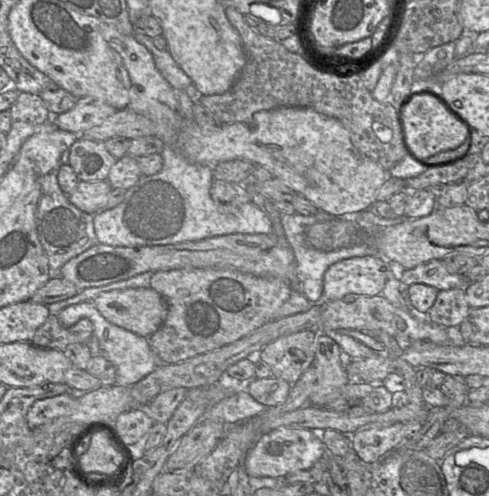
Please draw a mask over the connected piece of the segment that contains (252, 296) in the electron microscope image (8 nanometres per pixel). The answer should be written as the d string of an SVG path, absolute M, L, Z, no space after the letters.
M225 268L155 272L150 288L164 298L168 308L163 324L147 338L151 349L166 364L218 349L277 319L279 308L292 292L283 278L254 276Z

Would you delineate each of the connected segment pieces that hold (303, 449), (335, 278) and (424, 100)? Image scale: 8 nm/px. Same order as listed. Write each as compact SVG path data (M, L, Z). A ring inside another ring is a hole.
M279 427L268 433L262 434L250 449L247 457L245 454L244 468L249 476L256 477L284 477L287 474L306 470L322 460L326 455L326 448L320 439L319 431L306 428Z
M380 256L340 260L324 274L323 298L343 300L381 295L389 272L389 262Z
M417 95L403 109L403 126L407 146L418 158L459 147L467 135L466 127L450 114L439 100L430 95Z

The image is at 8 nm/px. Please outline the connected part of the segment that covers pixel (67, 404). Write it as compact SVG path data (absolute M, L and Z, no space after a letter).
M69 394L35 401L27 414L30 431L64 415L74 406L75 401L76 398Z

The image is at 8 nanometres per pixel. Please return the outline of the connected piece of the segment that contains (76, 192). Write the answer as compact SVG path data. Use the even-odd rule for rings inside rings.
M107 180L79 181L67 197L78 209L94 215L104 206L111 190L112 187Z

